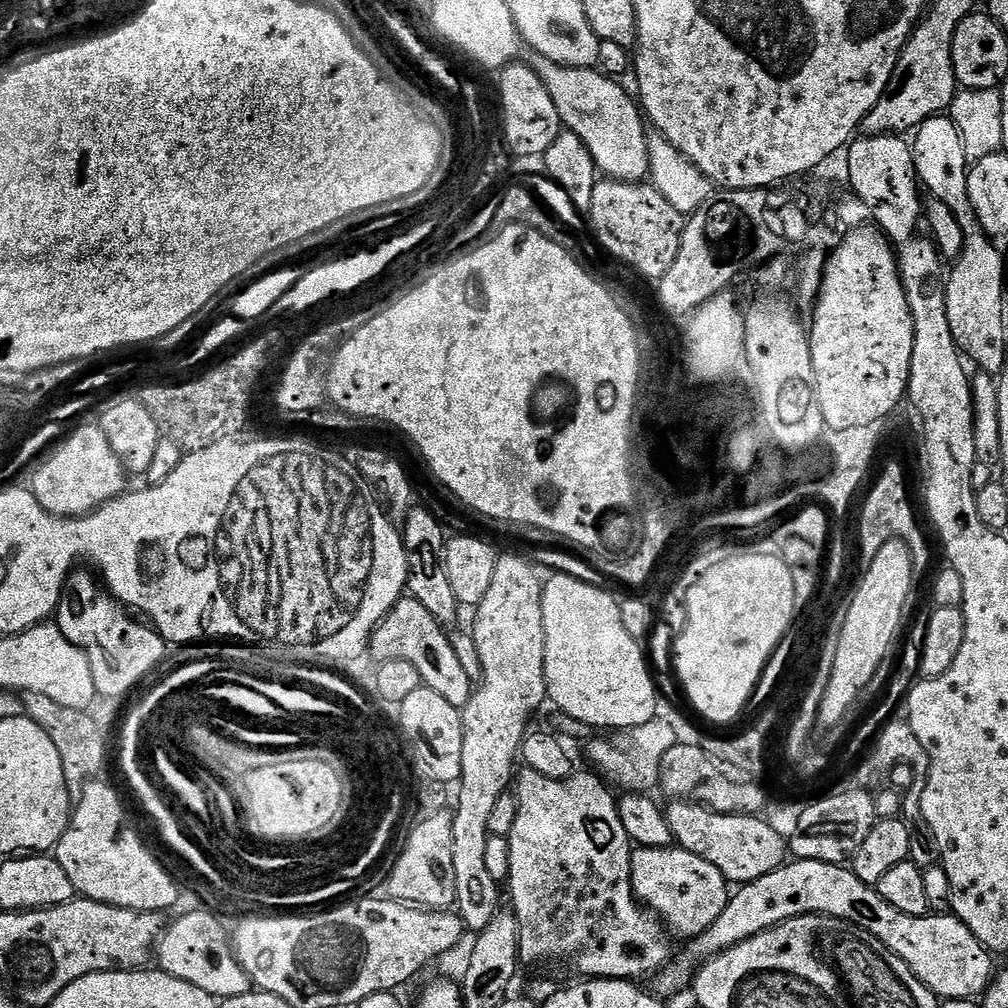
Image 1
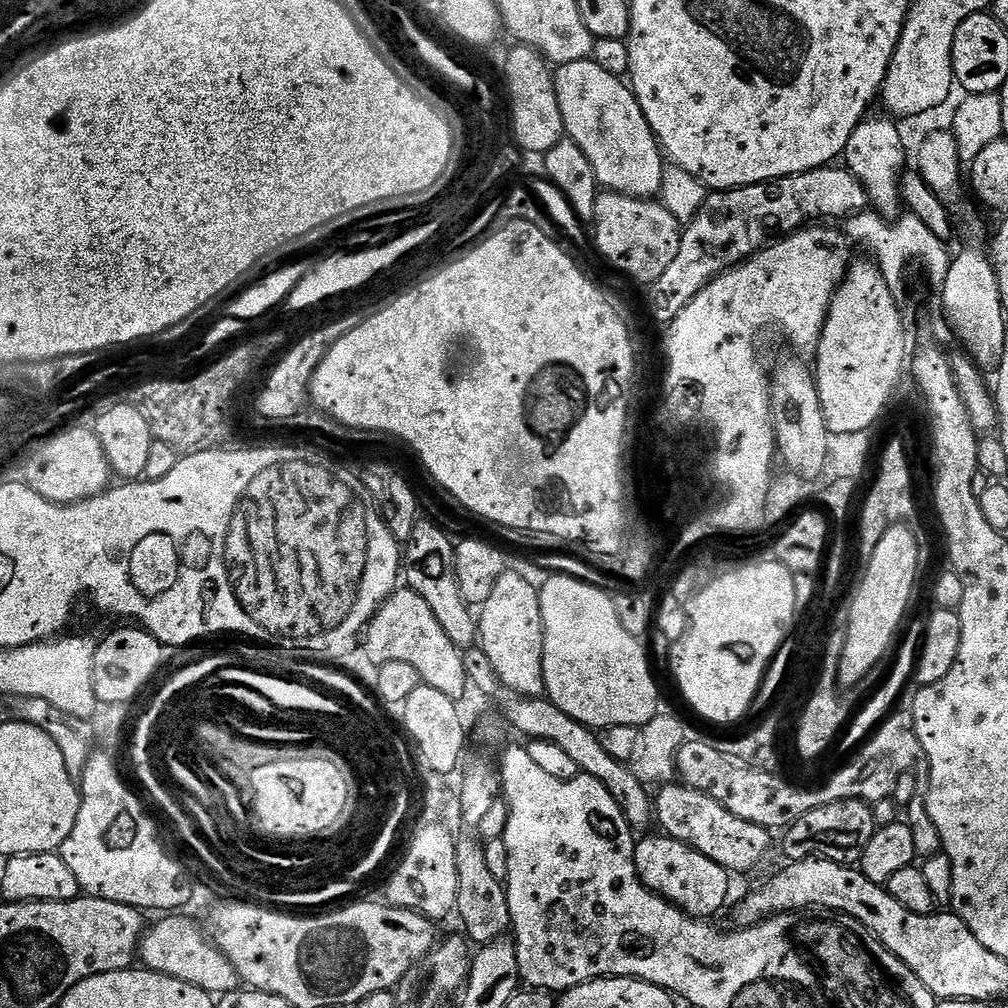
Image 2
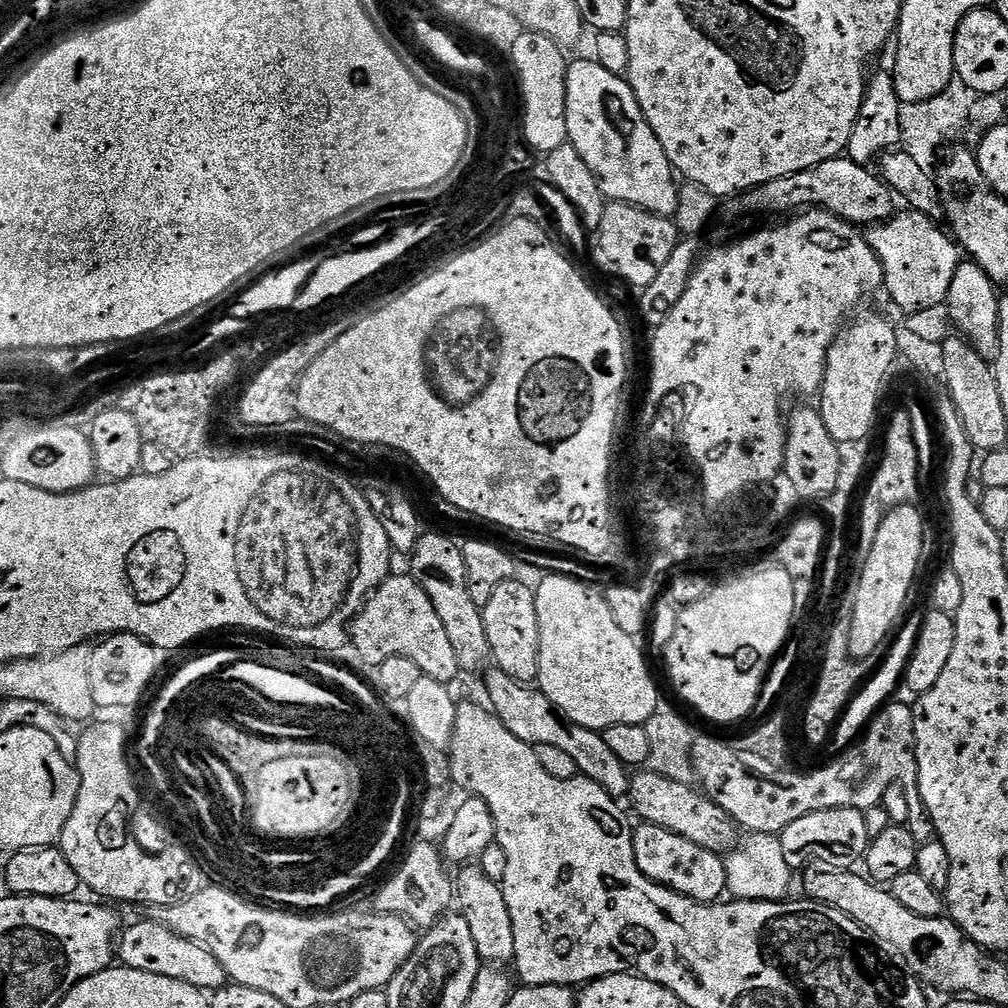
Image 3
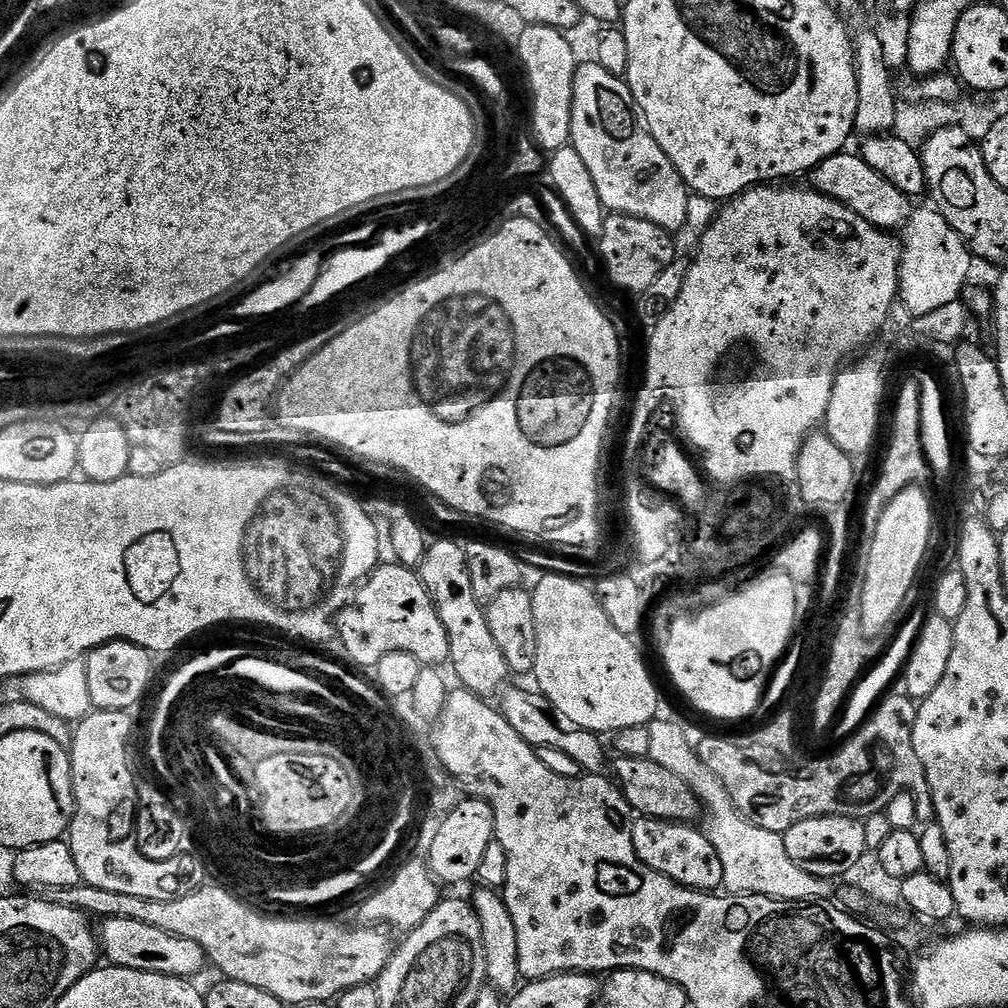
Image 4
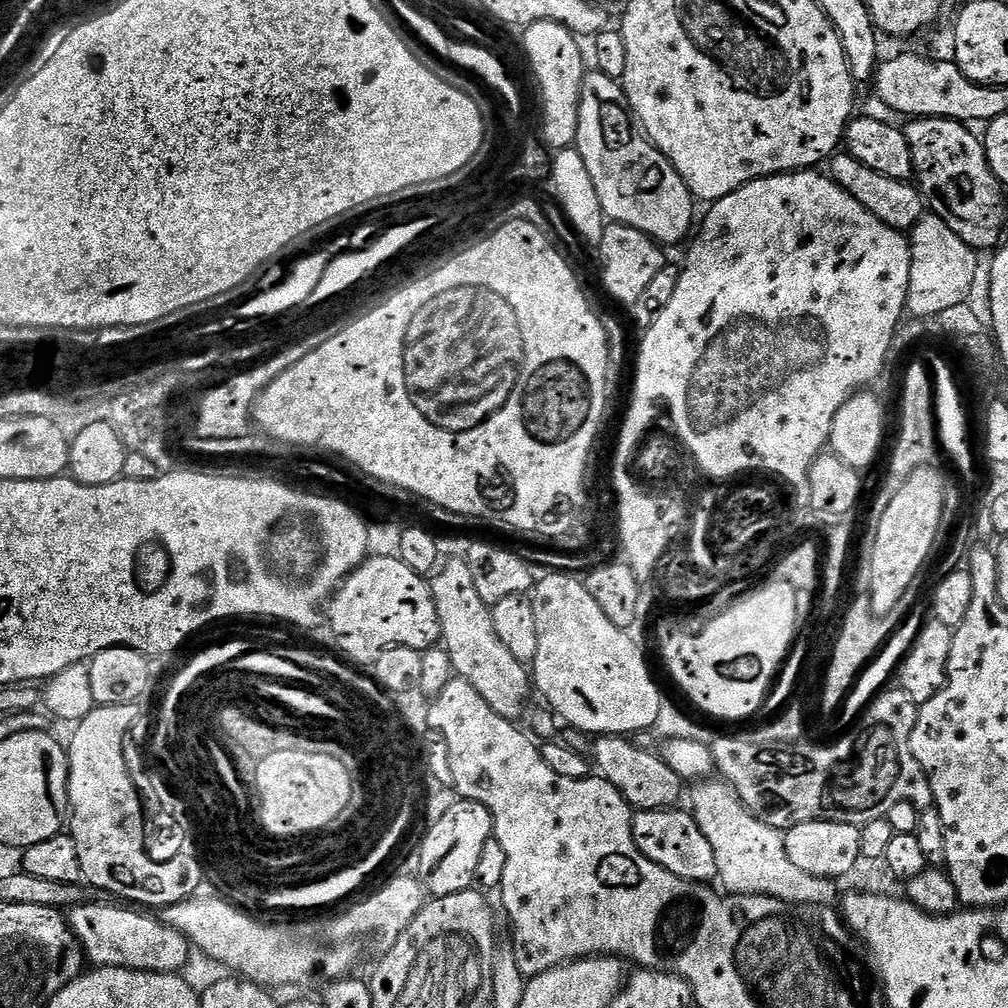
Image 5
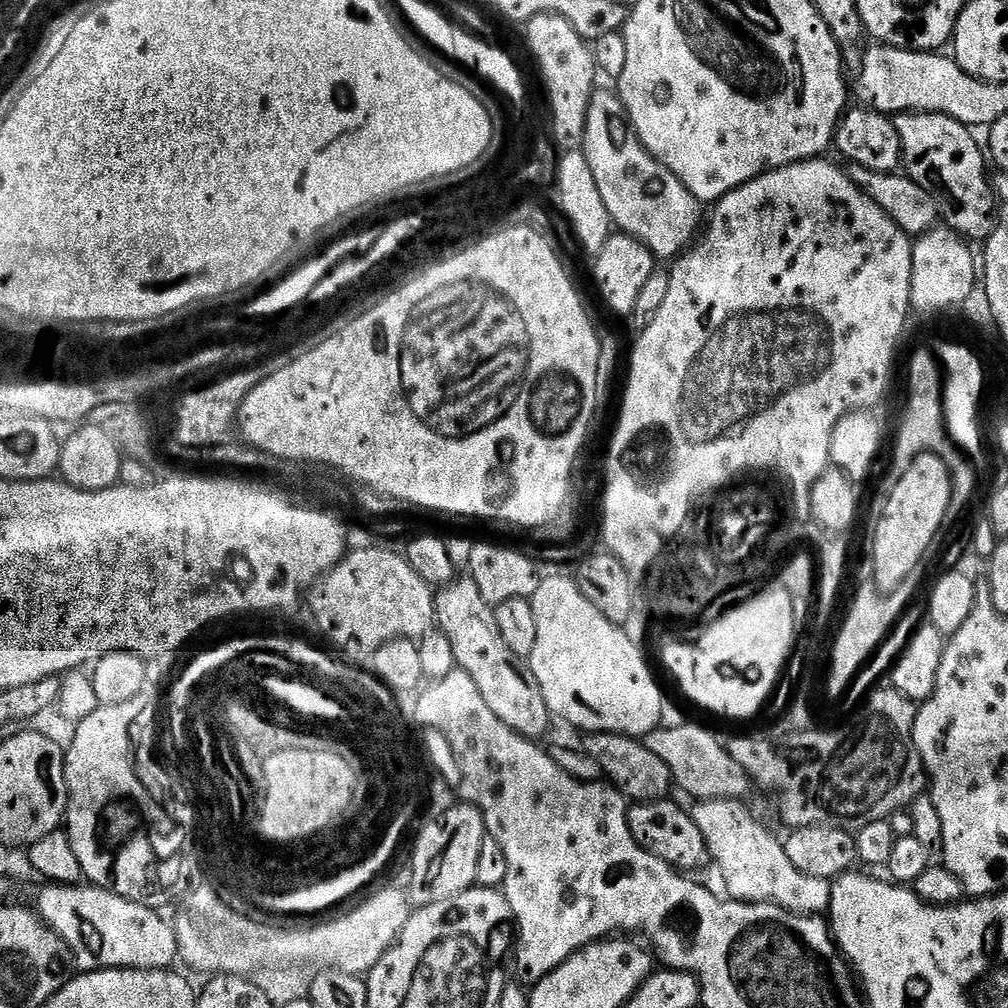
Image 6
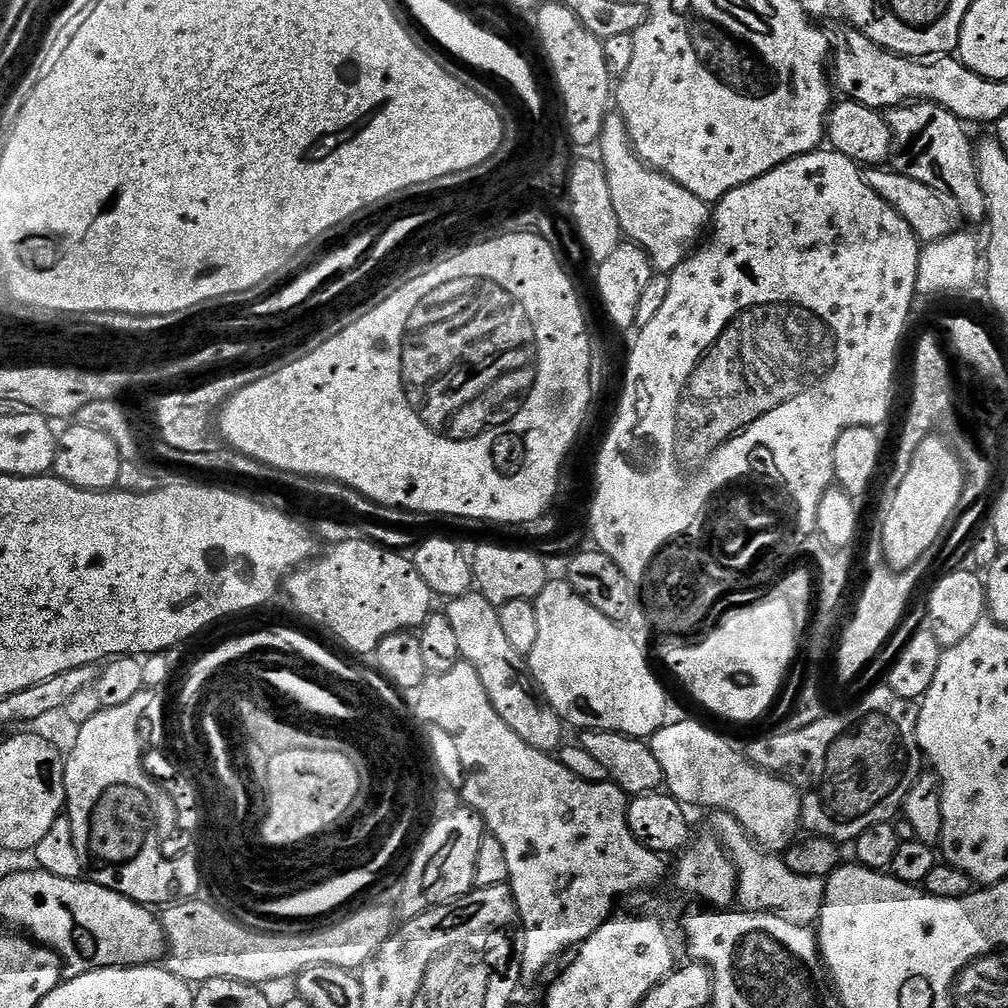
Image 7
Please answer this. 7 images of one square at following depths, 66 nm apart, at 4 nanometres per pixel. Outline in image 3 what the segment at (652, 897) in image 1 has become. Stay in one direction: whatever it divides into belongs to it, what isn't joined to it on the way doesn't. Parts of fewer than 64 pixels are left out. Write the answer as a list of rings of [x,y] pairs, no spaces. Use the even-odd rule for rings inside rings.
[[[640,822],[632,829],[632,845],[638,870],[642,870],[642,874],[646,874],[646,878],[655,884],[674,890],[679,896],[690,898],[698,904],[715,904],[728,891],[725,857],[690,842],[690,838],[682,838],[670,830]]]

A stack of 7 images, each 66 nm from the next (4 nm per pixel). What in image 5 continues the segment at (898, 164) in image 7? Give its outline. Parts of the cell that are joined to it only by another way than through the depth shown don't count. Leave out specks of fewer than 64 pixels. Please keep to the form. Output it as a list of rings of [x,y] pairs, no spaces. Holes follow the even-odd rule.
[[[916,118],[909,124],[906,131],[914,158],[914,180],[927,207],[969,247],[995,249],[1002,240],[1004,196],[986,162],[983,139],[959,120]]]

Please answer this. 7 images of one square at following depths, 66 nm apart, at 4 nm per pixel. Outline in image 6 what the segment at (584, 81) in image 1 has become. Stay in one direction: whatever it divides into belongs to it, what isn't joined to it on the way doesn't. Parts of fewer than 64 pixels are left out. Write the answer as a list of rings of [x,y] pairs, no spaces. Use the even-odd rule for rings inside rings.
[[[597,90],[592,93],[582,151],[586,162],[590,162],[590,170],[594,170],[594,182],[598,182],[602,202],[606,202],[606,210],[612,223],[621,233],[641,240],[653,256],[661,261],[679,257],[697,239],[702,228],[701,201],[696,200],[694,194],[690,194],[690,190],[686,190],[686,186],[682,186],[682,182],[678,182],[678,178],[646,150],[638,134],[632,129],[632,123],[628,121],[626,106],[615,91]]]

